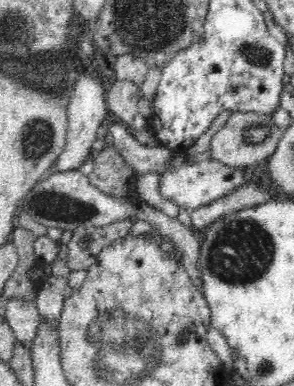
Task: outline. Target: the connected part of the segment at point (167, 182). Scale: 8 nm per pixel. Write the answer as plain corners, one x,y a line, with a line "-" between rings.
202,160
199,162
189,162
180,167
170,168
166,170
159,181
159,191
166,201
172,201
179,208
187,208
189,210
198,209
212,203
219,197
224,197
244,185
246,175
242,173
242,169
232,169
232,166
224,165
214,160

